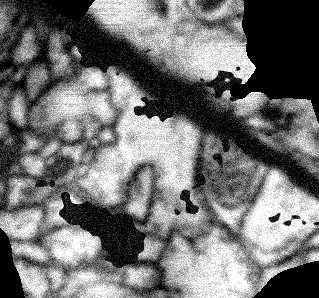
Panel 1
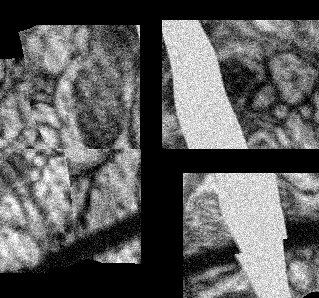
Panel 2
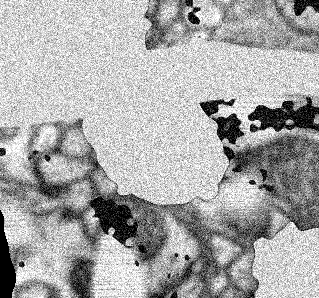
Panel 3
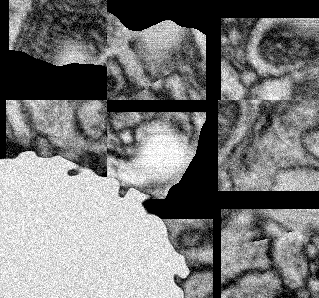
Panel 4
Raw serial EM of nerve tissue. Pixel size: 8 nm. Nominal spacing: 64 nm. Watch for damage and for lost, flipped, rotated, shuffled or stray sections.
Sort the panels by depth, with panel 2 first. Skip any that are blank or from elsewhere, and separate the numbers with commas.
2, 1, 3, 4

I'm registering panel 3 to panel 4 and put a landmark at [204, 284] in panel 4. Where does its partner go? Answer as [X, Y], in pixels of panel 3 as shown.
[67, 165]

